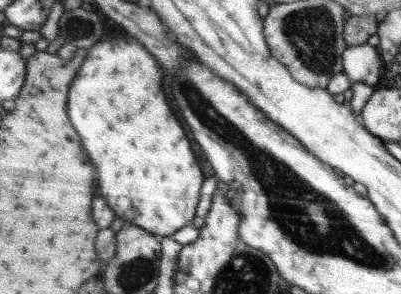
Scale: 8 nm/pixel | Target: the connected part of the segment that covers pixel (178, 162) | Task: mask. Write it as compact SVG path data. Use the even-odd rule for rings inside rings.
M104 36L101 41L98 41L88 50L84 63L81 64L71 87L68 89L68 115L72 121L73 129L76 129L76 132L80 134L81 141L85 141L85 153L89 153L89 157L93 157L93 161L97 161L97 191L105 197L108 205L115 210L117 219L127 221L128 225L147 229L149 233L160 236L161 239L168 235L171 236L178 229L185 227L195 217L195 207L198 207L197 201L199 201L199 195L201 195L199 189L201 189L201 183L205 179L203 173L201 173L201 167L199 167L199 163L197 163L197 159L191 151L191 139L187 137L187 133L181 127L179 119L175 117L171 105L167 103L167 95L163 93L163 89L159 89L161 83L163 83L163 77L165 77L165 73L159 67L159 63L155 61L155 54L145 49L141 42L130 36Z

